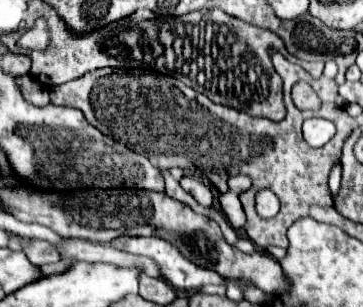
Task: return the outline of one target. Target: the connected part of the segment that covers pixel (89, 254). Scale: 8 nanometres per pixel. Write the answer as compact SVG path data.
M65 240L61 246L63 258L75 258L85 262L109 262L115 266L141 266L149 276L161 276L161 270L151 258L137 258L135 254L125 254L111 244L95 244L87 240Z

